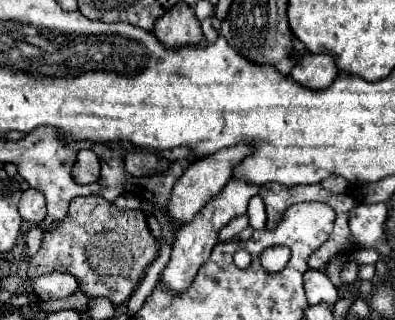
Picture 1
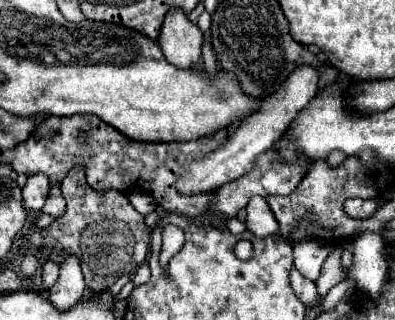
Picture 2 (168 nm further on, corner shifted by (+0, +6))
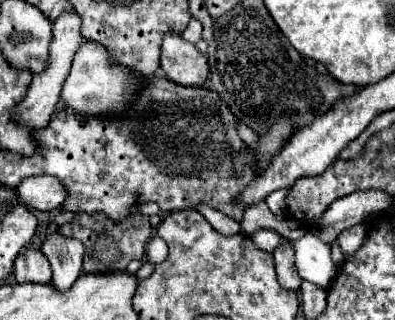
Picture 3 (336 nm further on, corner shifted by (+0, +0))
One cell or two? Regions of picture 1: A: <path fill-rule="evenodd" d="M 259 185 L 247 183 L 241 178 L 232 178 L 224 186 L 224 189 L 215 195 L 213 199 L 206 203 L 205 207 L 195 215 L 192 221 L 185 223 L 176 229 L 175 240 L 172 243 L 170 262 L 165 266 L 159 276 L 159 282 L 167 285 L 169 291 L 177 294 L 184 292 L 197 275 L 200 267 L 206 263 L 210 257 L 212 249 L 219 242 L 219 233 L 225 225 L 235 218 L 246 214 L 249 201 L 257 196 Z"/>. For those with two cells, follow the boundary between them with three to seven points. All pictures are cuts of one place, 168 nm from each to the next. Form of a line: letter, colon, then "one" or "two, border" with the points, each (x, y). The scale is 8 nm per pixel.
A: one

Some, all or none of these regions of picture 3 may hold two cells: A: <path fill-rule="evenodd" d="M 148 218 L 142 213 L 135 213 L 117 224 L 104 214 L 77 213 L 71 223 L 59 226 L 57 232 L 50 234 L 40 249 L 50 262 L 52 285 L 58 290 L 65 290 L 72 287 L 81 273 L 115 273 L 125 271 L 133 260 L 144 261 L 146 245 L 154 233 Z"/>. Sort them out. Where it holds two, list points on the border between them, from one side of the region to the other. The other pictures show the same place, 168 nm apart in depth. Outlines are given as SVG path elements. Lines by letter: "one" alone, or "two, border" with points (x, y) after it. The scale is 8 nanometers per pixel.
A: two, border (57, 231), (65, 236), (76, 238), (84, 246), (85, 252), (81, 265), (83, 272)

